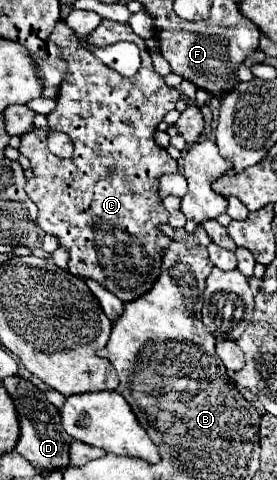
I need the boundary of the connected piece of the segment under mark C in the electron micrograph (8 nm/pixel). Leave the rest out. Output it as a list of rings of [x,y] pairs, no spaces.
[[[64,20],[56,24],[50,40],[60,48],[60,56],[68,68],[58,86],[56,108],[46,116],[48,128],[68,134],[74,144],[74,152],[70,158],[58,158],[50,154],[44,142],[44,130],[30,130],[24,134],[20,154],[30,160],[30,168],[34,172],[26,184],[26,194],[38,206],[38,226],[46,234],[56,236],[60,246],[68,250],[68,272],[100,282],[100,286],[112,290],[112,294],[126,304],[138,300],[154,286],[162,272],[162,256],[170,246],[170,238],[160,230],[160,224],[168,222],[168,210],[162,206],[158,196],[158,178],[164,174],[176,174],[178,162],[154,142],[154,132],[164,116],[174,110],[176,102],[180,100],[180,92],[166,86],[164,78],[154,72],[150,52],[146,50],[144,40],[132,32],[130,24],[102,20],[102,24],[88,34],[88,42],[92,46],[110,46],[122,40],[134,42],[140,48],[142,66],[132,78],[120,76],[110,66],[102,64],[88,48],[80,46]]]

